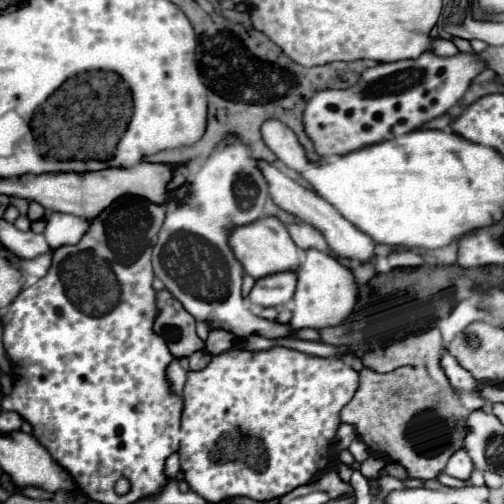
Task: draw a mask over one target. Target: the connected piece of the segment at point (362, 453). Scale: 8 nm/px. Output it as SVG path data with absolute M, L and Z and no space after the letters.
M353 440L353 442L351 442L351 446L349 446L349 452L353 454L353 458L355 458L357 462L363 462L363 460L367 460L367 458L369 458L367 446L365 446L361 440Z

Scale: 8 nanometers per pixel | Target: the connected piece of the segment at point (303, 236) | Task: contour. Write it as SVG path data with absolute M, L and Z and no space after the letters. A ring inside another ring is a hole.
M293 222L293 224L287 224L287 230L291 230L291 238L299 248L303 248L303 250L317 248L321 252L329 252L329 246L323 240L321 232L317 232L313 226L309 226L305 222Z

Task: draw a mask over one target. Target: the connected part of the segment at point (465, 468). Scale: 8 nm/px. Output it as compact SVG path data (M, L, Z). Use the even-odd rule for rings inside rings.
M457 450L451 460L447 462L447 468L445 468L445 474L447 476L453 476L453 478L459 478L459 480L469 480L471 472L475 470L469 454L465 450Z

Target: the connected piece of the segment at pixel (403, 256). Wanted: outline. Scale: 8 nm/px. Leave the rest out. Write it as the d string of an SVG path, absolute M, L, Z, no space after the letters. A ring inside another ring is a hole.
M403 250L403 252L393 252L389 254L389 264L393 268L417 268L423 264L423 258L415 254L413 250Z

